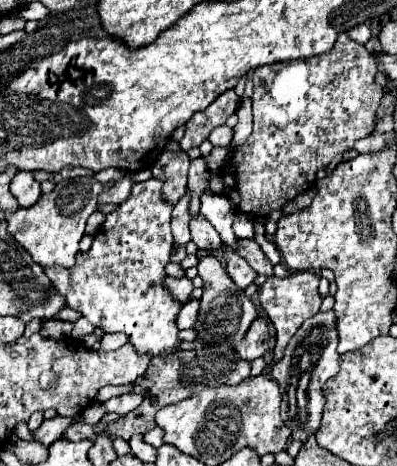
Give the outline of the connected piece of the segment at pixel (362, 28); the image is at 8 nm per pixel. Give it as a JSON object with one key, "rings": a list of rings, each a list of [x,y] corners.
{"rings":[[[362,23],[362,25],[356,25],[354,29],[350,29],[348,31],[348,35],[354,39],[354,41],[358,41],[360,45],[364,45],[372,35],[370,35],[370,27],[366,25],[366,23]]]}

